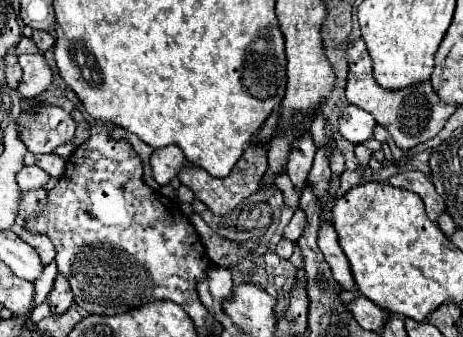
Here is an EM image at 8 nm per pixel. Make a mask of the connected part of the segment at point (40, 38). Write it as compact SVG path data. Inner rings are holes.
M33 31L33 41L37 43L37 47L41 49L41 51L47 51L53 43L55 43L55 39L47 33L47 31Z

